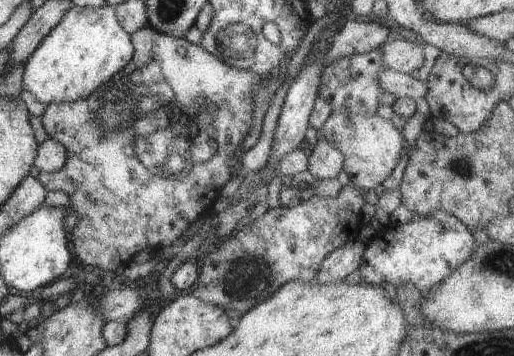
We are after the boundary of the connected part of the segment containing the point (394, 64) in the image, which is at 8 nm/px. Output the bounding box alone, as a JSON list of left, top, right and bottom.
[380,36,425,75]

